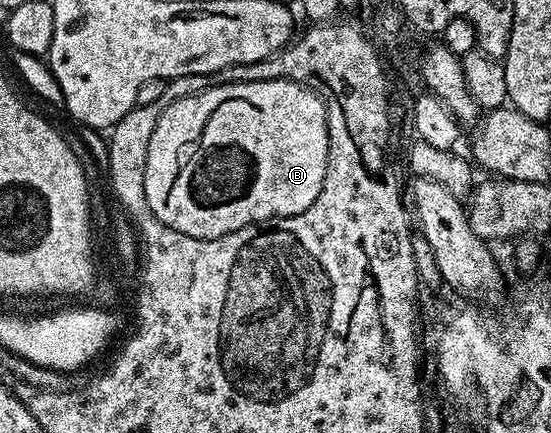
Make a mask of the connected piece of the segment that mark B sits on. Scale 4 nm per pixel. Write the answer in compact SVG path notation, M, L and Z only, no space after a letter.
M260 79L250 83L232 83L222 87L212 87L199 92L198 95L183 97L175 101L175 105L167 105L163 109L163 117L159 117L159 125L155 125L155 133L151 133L151 145L147 145L147 169L145 170L147 205L151 205L151 213L155 213L155 217L159 217L163 225L179 233L187 233L187 237L218 239L252 223L268 223L271 219L282 219L288 215L303 213L315 201L315 197L319 197L323 189L328 152L327 113L323 101L311 88L299 85L290 79Z

